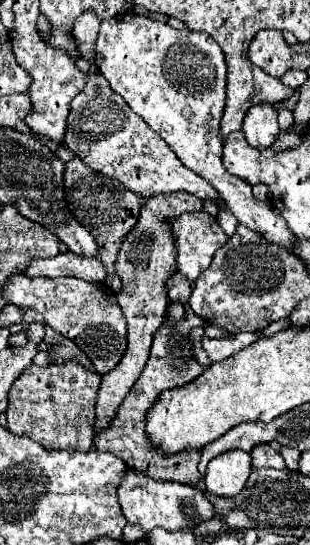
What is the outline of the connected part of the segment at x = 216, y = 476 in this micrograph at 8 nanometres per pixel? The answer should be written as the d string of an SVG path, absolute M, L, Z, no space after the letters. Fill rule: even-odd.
M228 450L210 460L204 484L214 496L236 496L252 472L252 458L244 450Z

